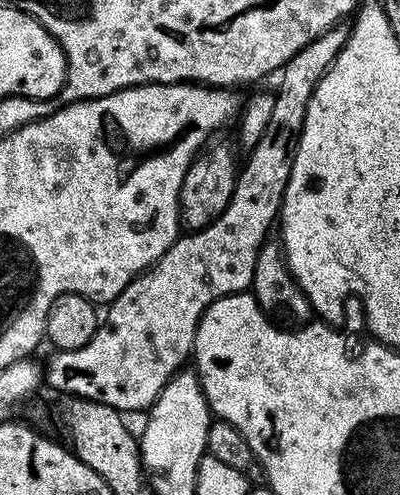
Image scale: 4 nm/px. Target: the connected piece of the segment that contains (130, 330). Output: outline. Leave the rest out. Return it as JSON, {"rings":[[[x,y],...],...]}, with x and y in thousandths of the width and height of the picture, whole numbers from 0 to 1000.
{"rings":[[[840,51],[818,61],[793,79],[768,89],[748,107],[738,107],[713,125],[700,145],[703,170],[688,176],[688,216],[678,244],[658,263],[648,289],[638,293],[608,329],[608,343],[593,356],[593,378],[583,386],[568,422],[528,455],[495,467],[455,473],[398,519],[393,529],[325,568],[298,592],[298,600],[270,614],[258,651],[245,659],[238,681],[208,705],[130,711],[120,737],[110,743],[108,766],[143,790],[163,790],[165,800],[198,806],[225,806],[255,814],[305,834],[353,830],[380,822],[383,812],[408,794],[425,766],[465,739],[483,715],[483,691],[493,671],[493,651],[538,604],[570,596],[598,596],[620,590],[633,576],[640,521],[650,503],[668,489],[663,473],[673,457],[685,457],[703,424],[703,408],[718,382],[718,366],[728,358],[733,317],[743,309],[743,283],[753,279],[753,263],[763,251],[768,212],[783,194],[783,182],[833,127],[835,115],[853,103],[870,79],[870,57]]]}

